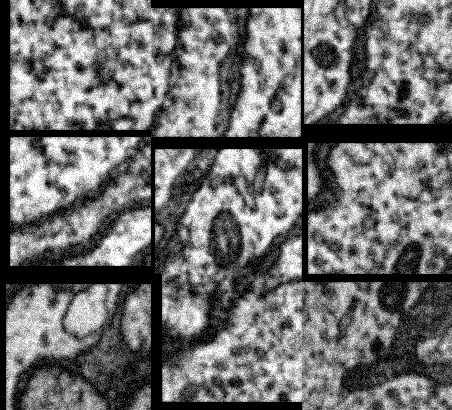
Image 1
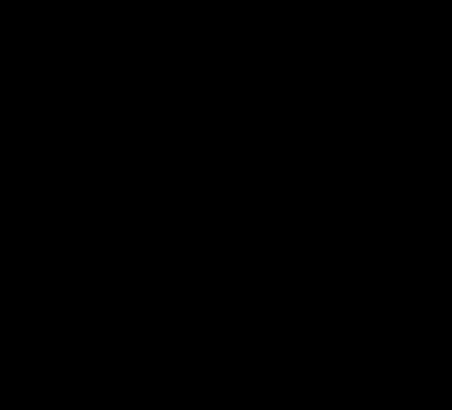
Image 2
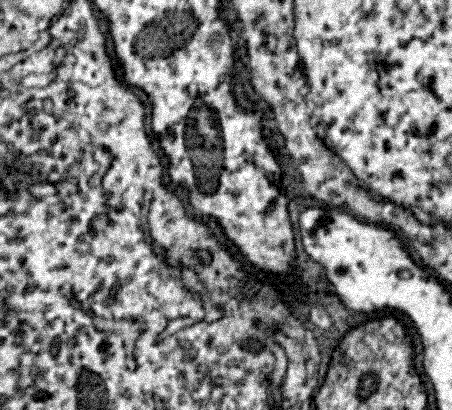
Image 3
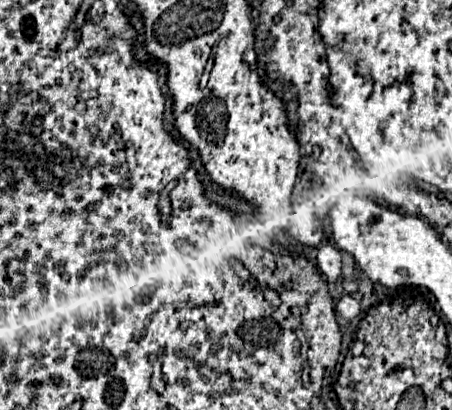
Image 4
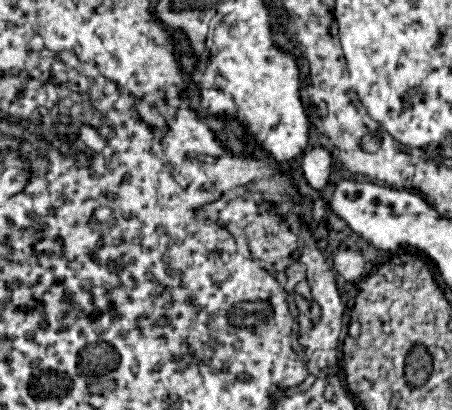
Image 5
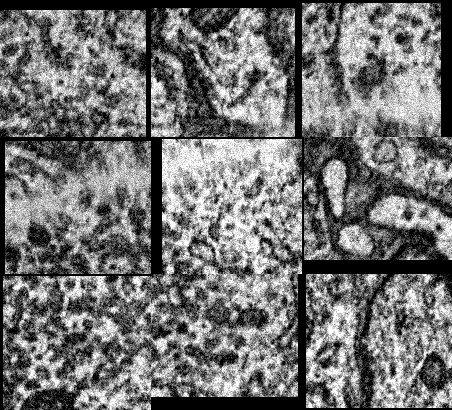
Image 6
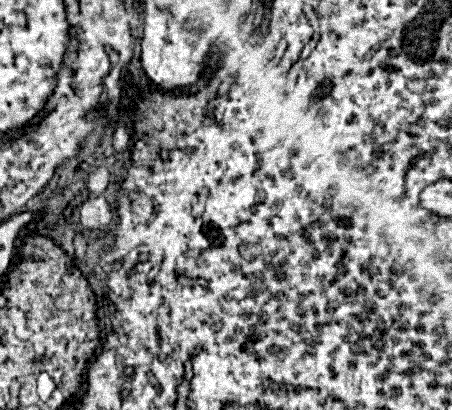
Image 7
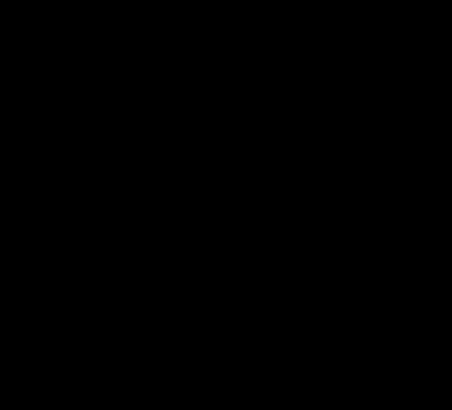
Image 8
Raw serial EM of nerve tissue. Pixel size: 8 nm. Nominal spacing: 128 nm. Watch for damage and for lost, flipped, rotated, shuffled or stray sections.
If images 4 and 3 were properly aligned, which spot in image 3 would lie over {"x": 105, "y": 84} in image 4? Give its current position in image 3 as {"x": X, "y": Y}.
{"x": 97, "y": 87}

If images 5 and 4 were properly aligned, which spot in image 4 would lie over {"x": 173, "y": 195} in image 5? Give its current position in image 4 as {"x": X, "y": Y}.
{"x": 164, "y": 207}

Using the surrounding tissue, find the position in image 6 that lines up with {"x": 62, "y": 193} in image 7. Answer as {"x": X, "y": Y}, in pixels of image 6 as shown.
{"x": 395, "y": 185}

